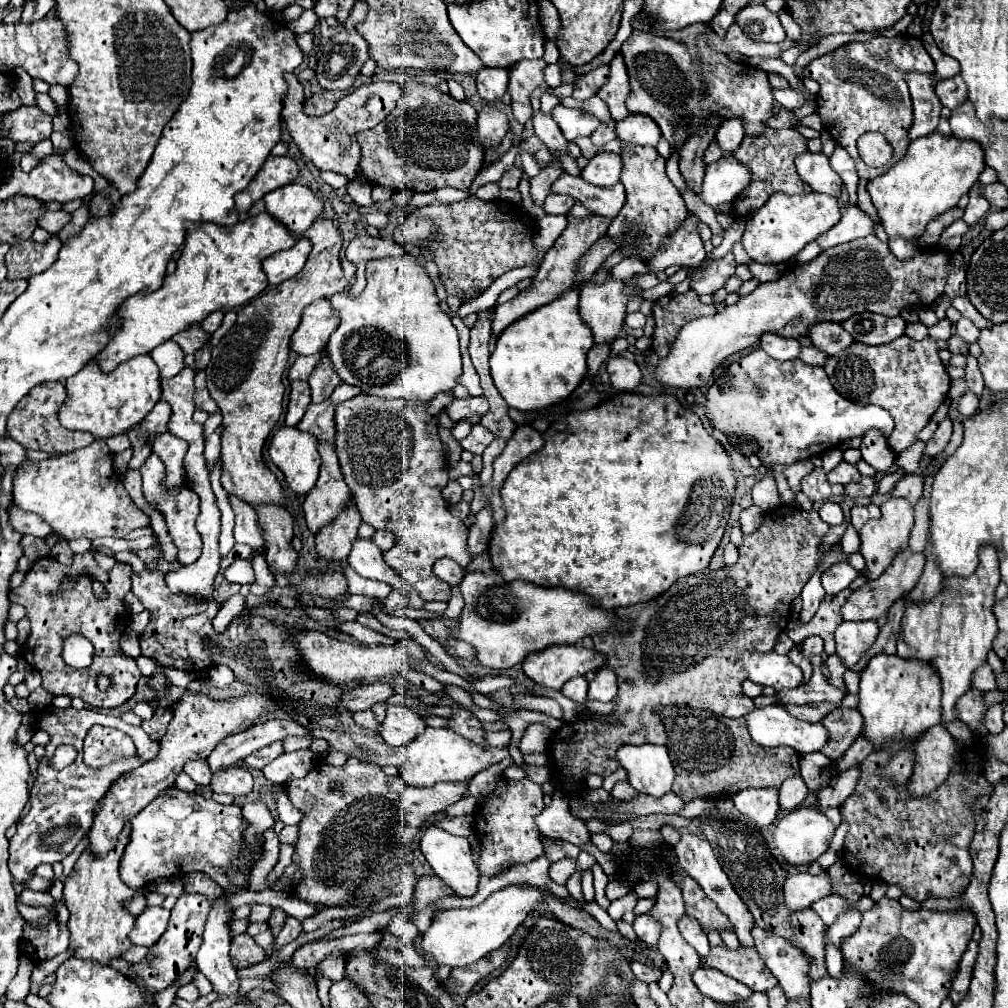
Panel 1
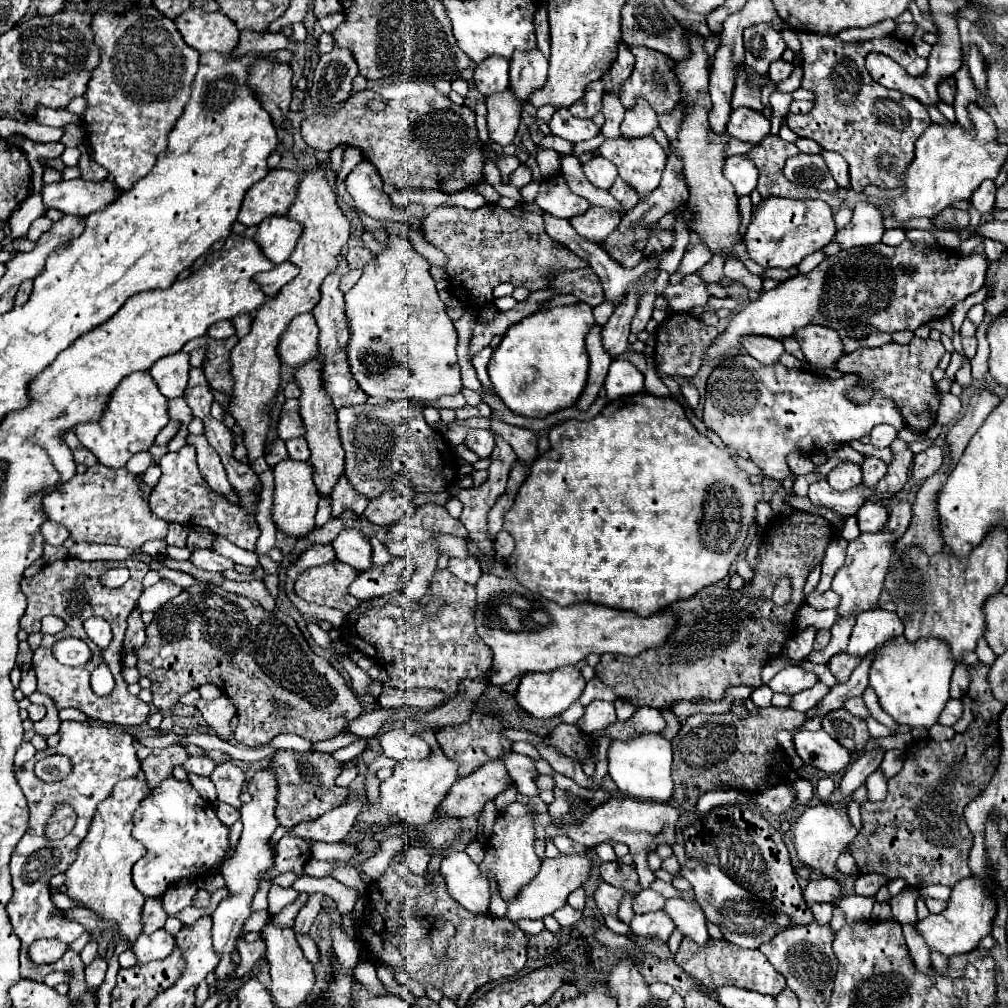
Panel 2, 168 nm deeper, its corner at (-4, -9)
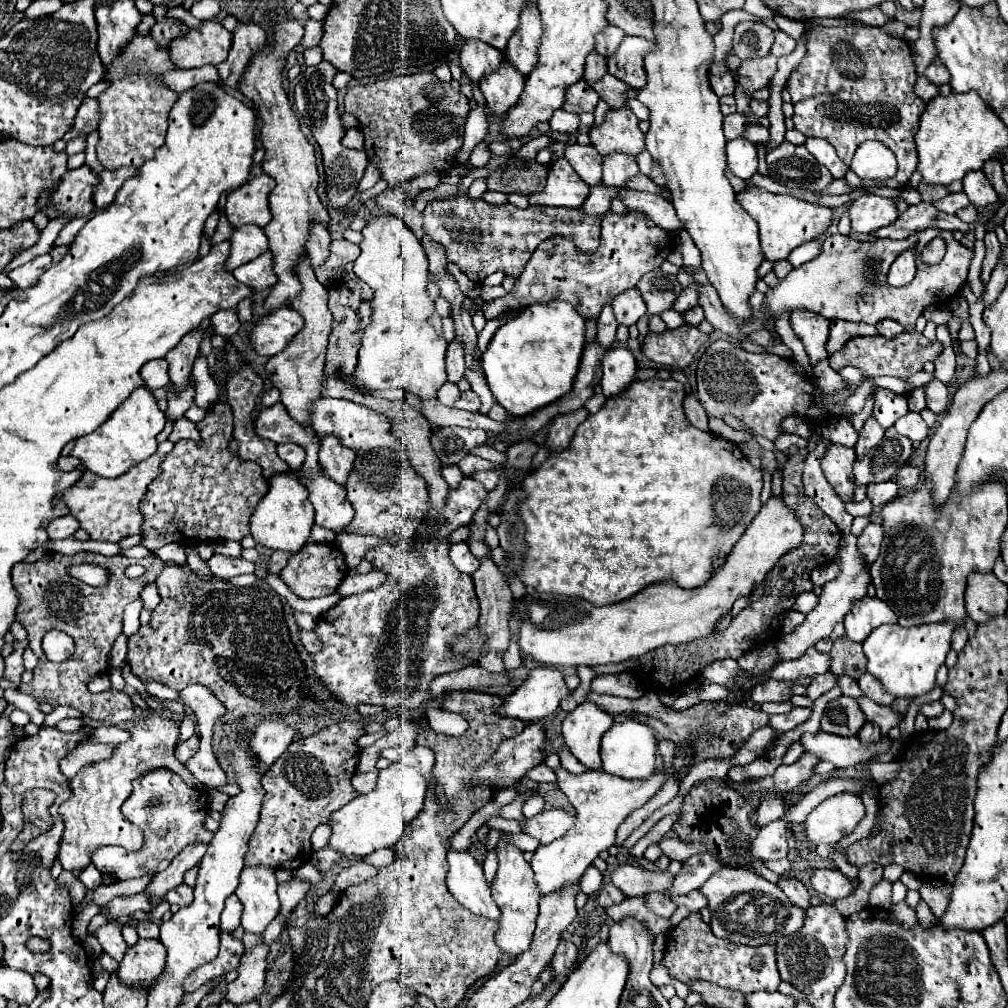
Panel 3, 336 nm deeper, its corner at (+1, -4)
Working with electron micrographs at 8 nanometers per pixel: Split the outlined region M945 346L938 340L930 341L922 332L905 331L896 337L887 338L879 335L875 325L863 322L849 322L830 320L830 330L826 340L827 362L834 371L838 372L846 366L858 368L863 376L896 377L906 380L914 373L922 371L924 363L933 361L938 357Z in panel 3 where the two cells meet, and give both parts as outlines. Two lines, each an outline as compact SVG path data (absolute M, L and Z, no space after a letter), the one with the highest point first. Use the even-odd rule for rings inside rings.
M830 320L830 330L826 340L826 353L828 356L836 353L852 337L879 335L875 325L863 322L849 322Z
M904 330L901 335L892 338L882 337L882 335L852 337L844 347L830 355L827 362L836 372L849 365L858 368L864 377L889 375L906 380L914 373L922 371L924 363L936 359L944 349L945 346L940 341L930 341L922 332Z

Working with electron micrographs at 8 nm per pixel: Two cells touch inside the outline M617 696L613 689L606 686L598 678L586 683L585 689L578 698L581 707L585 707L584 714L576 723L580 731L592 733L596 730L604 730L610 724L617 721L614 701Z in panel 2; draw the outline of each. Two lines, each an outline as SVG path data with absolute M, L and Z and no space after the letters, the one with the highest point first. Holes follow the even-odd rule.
M595 677L586 683L585 689L580 693L578 701L580 701L581 707L586 707L589 706L593 700L617 701L617 699L613 689Z
M593 700L589 706L585 707L584 714L576 725L580 731L590 734L596 730L604 730L616 721L614 701Z

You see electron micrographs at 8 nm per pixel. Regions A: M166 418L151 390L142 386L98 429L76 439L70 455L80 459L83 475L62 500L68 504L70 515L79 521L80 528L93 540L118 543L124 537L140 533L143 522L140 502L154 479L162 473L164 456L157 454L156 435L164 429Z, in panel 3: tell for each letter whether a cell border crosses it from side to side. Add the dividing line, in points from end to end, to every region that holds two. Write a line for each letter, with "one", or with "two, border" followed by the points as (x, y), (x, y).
A: two, border (156, 454), (151, 454), (126, 473), (115, 478), (100, 477), (89, 470), (83, 470)

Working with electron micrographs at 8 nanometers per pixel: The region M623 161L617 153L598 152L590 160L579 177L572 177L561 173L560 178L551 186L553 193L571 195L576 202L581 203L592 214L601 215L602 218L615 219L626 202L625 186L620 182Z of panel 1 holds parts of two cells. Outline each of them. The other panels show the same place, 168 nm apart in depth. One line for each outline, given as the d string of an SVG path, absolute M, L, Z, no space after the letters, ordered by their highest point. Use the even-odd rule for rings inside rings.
M598 152L581 172L580 177L585 182L599 187L611 187L620 182L623 161L617 153Z
M564 172L554 181L551 191L571 195L576 202L592 211L592 214L601 215L602 218L610 220L619 215L626 202L626 190L621 182L611 187L599 187L585 182L580 176L572 177Z

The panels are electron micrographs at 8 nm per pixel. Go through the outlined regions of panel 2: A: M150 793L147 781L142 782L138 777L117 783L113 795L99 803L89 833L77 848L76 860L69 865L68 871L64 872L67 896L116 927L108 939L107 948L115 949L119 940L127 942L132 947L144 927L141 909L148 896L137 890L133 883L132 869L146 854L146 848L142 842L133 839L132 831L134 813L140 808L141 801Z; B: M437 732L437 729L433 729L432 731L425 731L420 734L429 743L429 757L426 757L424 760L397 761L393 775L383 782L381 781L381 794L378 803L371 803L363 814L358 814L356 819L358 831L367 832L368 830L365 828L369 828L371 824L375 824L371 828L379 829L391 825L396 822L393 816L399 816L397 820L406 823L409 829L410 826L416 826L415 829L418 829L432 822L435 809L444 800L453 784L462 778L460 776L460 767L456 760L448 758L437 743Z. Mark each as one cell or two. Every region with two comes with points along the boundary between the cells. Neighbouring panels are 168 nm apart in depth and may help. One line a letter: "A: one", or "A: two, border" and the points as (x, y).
A: one
B: one

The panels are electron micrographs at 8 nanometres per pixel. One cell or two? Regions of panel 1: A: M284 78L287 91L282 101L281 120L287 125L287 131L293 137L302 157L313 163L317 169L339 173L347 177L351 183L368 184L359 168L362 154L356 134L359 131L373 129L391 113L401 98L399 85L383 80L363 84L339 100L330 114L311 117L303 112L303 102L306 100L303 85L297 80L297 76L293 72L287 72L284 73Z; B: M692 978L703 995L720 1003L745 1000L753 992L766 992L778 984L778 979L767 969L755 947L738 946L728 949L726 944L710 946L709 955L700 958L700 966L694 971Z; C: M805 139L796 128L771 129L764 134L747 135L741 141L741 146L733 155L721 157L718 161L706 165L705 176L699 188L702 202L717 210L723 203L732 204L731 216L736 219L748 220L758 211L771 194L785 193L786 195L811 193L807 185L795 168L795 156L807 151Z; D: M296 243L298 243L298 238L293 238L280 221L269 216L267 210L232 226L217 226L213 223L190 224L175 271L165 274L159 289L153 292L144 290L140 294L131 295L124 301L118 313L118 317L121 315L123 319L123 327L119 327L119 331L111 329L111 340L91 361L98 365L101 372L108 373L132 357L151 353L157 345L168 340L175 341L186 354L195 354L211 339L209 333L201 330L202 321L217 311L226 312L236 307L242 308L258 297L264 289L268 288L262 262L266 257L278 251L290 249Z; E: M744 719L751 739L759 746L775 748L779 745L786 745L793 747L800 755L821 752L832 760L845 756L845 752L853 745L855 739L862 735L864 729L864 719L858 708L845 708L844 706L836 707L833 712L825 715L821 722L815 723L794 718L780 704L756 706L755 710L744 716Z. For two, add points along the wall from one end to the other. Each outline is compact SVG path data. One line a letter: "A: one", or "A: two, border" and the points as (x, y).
A: one
B: two, border (699, 967), (716, 968), (733, 979), (739, 980), (753, 991)
C: two, border (733, 155), (749, 168), (750, 175), (747, 185), (731, 201), (732, 203)
D: two, border (199, 324), (192, 324), (181, 330), (172, 339)
E: two, border (819, 722), (828, 733), (828, 738), (821, 751)

